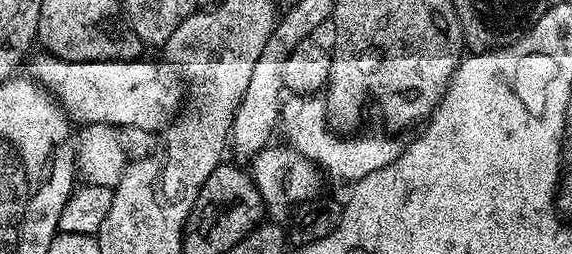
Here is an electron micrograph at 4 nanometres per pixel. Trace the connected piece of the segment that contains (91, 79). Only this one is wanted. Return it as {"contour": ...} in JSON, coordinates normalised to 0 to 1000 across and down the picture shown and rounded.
{"contour":[[[77,201],[49,228],[49,283],[66,335],[91,374],[114,433],[122,480],[142,492],[180,484],[220,512],[250,504],[273,528],[311,457],[320,343],[308,283],[267,240],[119,240]]]}

